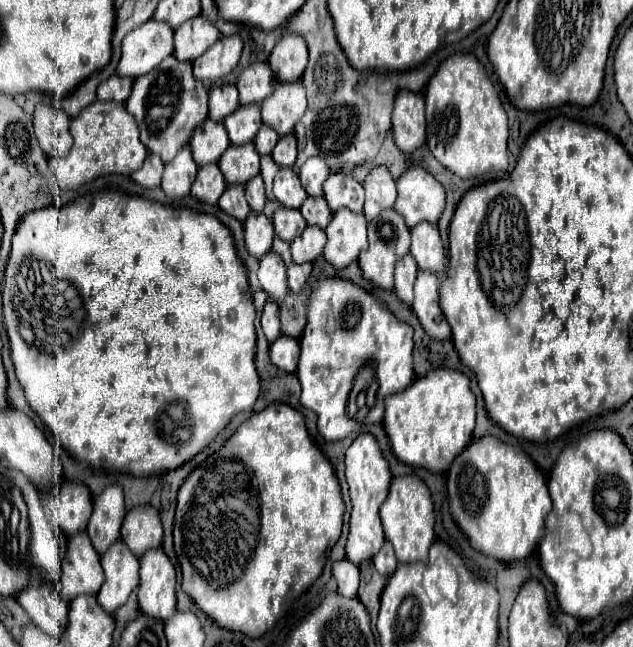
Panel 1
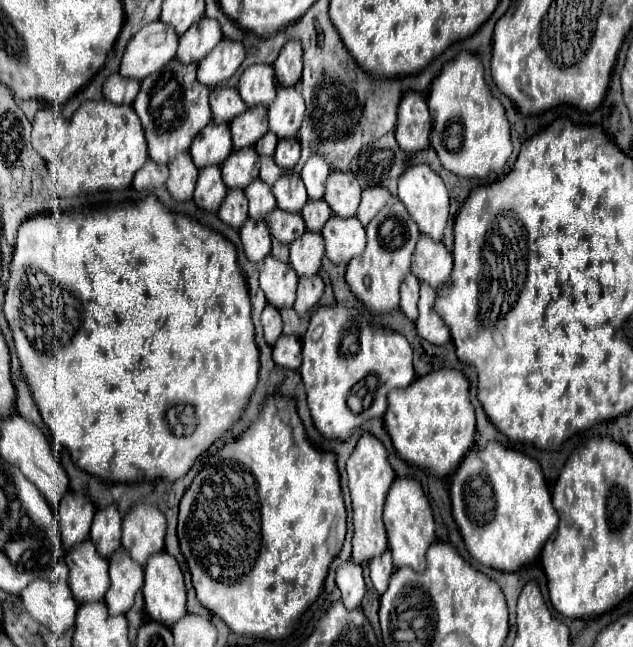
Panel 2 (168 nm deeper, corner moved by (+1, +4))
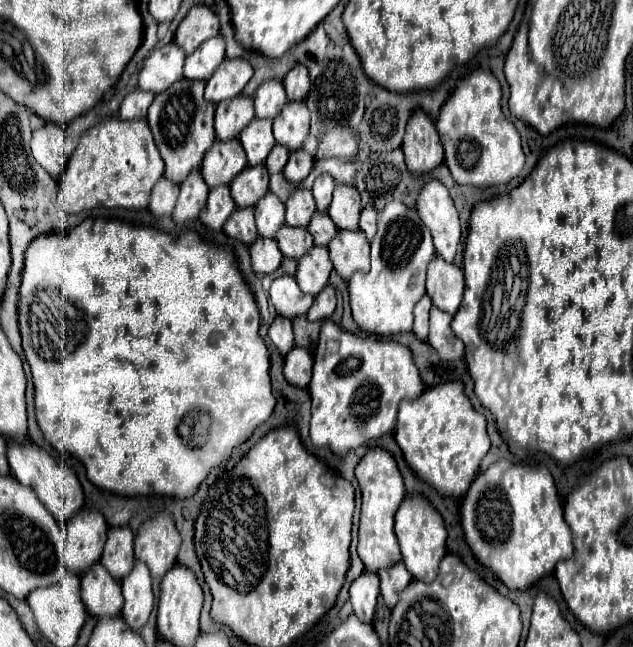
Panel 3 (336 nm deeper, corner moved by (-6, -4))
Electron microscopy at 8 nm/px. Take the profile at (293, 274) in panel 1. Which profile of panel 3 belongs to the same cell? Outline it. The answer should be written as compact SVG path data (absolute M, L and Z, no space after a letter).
M325 286L313 300L313 306L311 310L307 312L307 320L315 322L315 320L321 320L321 318L327 318L331 316L335 310L335 290L333 286Z

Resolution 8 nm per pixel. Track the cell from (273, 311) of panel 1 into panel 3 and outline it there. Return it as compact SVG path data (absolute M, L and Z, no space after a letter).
M277 316L273 320L273 324L269 326L269 338L271 342L277 346L277 350L285 356L291 348L295 348L295 340L293 340L293 328L291 328L291 320Z

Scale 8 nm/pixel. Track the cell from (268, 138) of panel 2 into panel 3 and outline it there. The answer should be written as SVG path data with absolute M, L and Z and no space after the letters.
M277 144L277 146L269 152L269 156L267 156L267 160L265 160L265 166L267 166L267 170L269 170L271 174L277 174L277 172L283 172L287 160L289 160L289 150Z

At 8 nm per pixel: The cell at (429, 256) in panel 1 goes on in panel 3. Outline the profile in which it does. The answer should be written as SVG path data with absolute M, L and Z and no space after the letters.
M435 256L427 268L427 296L433 306L455 314L463 298L463 270Z

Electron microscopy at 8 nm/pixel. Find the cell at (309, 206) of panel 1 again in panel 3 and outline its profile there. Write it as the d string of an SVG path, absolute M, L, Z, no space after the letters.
M315 212L315 216L313 216L311 224L307 226L307 230L311 232L315 246L327 246L333 240L333 236L337 234L335 222L325 212Z

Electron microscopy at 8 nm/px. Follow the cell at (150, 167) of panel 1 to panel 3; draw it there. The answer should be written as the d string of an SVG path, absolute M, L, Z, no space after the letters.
M161 178L153 192L151 192L151 202L149 202L149 210L157 216L157 218L165 218L165 216L171 216L173 208L175 208L175 202L177 202L177 196L179 196L179 184L167 180L167 178Z

